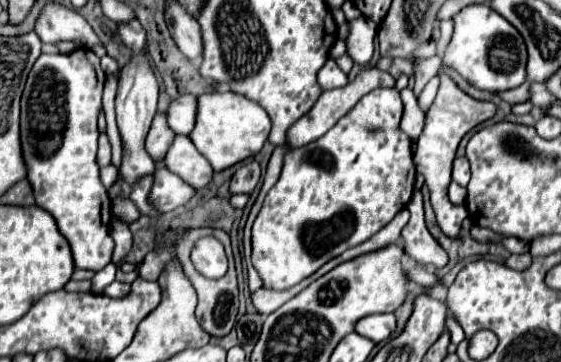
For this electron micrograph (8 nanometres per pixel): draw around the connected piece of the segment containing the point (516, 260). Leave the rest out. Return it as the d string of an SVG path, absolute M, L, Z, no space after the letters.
M530 253L522 255L513 254L505 261L505 265L507 265L507 267L509 268L511 267L518 271L523 271L530 266L531 262L532 256L530 255Z

